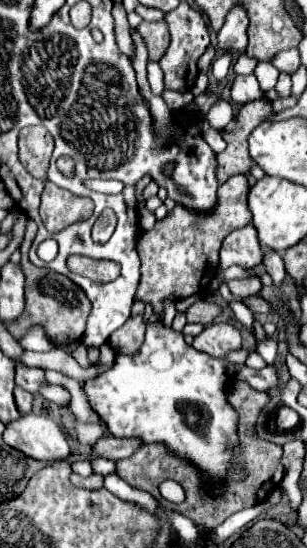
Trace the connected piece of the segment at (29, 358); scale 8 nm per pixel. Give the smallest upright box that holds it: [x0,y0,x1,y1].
[21,347,79,379]

